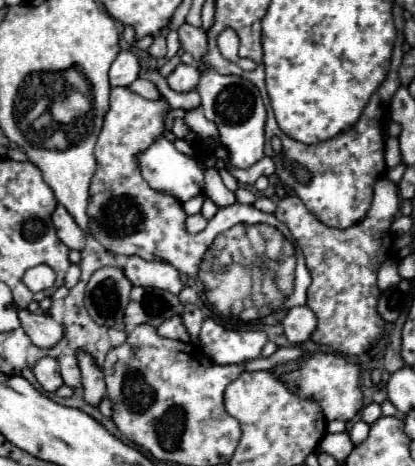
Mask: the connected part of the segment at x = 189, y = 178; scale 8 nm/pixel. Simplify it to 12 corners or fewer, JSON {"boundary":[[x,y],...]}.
{"boundary":[[167,139],[139,155],[145,181],[181,203],[203,191],[197,157]]}

